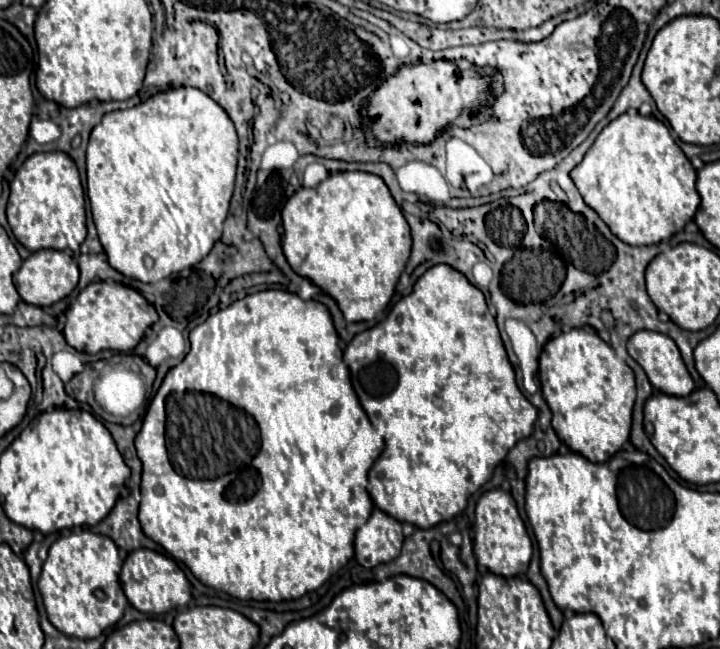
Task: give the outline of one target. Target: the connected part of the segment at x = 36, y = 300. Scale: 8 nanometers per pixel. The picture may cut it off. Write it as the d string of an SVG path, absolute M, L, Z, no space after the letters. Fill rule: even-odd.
M37 250L15 272L15 286L17 286L19 296L27 304L41 306L41 308L63 300L67 294L71 294L77 282L79 282L79 268L73 262L73 258L65 254L63 250Z

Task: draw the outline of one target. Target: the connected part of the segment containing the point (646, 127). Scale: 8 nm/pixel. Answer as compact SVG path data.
M627 110L601 130L571 178L585 204L599 214L621 242L631 246L669 240L693 220L699 208L695 168L671 138L667 126L641 116L637 110Z

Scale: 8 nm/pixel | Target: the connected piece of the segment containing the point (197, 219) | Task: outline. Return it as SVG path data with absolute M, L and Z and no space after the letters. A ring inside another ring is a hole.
M193 86L171 88L135 108L105 114L89 136L87 194L109 264L127 278L159 282L173 272L201 262L221 238L223 220L233 194L235 168L237 134L233 122L215 100ZM145 256L155 260L153 268L145 268Z

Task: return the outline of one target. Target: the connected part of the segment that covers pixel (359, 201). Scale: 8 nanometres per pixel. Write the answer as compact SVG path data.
M335 172L317 188L299 188L283 212L283 254L289 266L327 292L347 322L381 316L411 252L411 234L389 188L375 174Z

